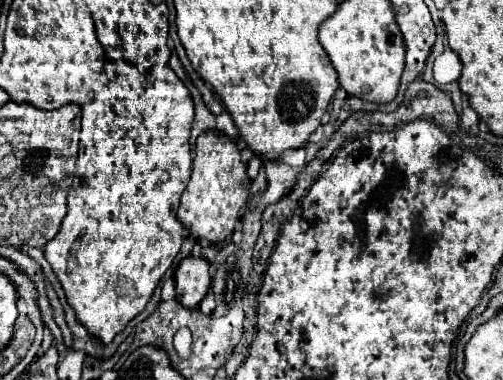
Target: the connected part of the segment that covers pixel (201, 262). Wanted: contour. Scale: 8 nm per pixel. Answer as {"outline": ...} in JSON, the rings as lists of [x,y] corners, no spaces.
{"outline":[[[185,257],[175,271],[177,301],[187,309],[195,309],[211,287],[209,263],[203,257]]]}

